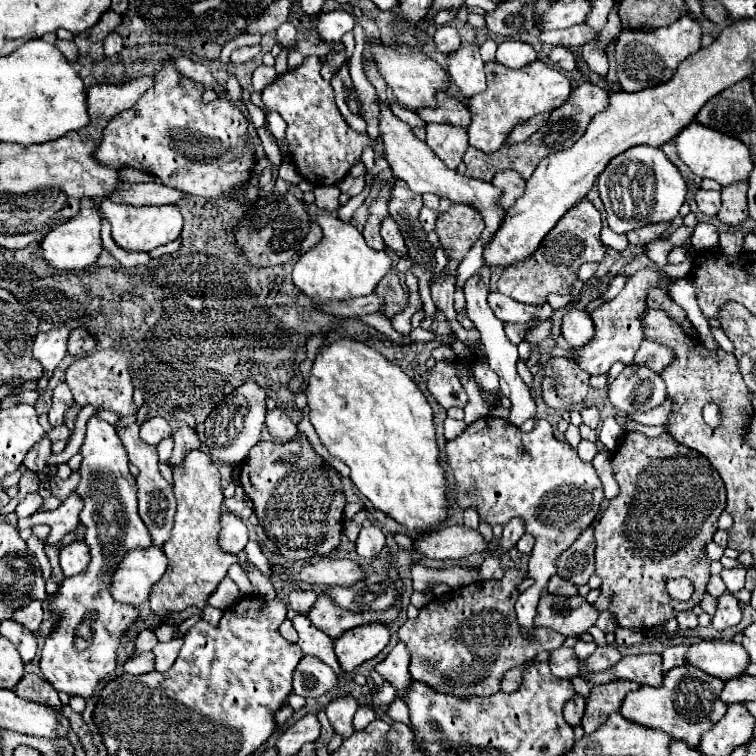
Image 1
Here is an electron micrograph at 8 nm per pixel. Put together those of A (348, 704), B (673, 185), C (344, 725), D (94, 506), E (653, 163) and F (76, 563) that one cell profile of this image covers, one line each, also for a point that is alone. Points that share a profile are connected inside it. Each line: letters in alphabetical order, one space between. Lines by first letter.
A C
B E
D
F

